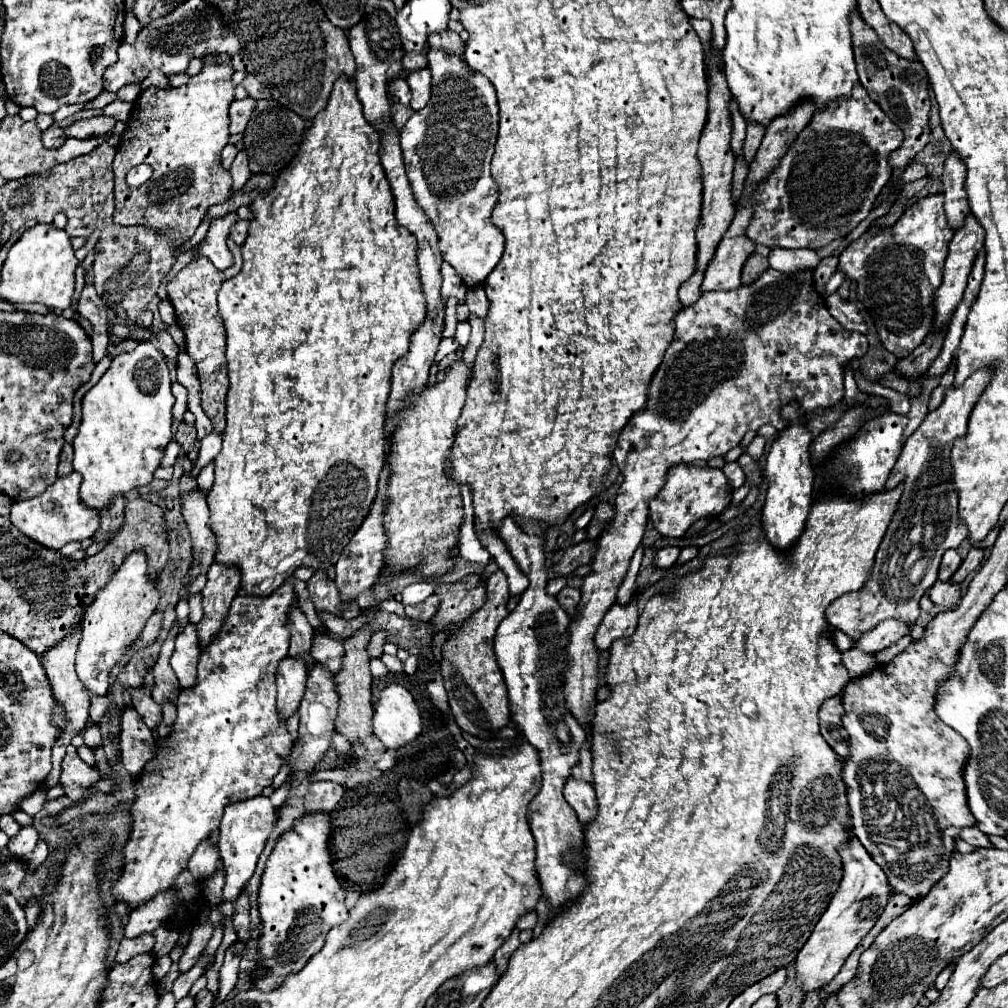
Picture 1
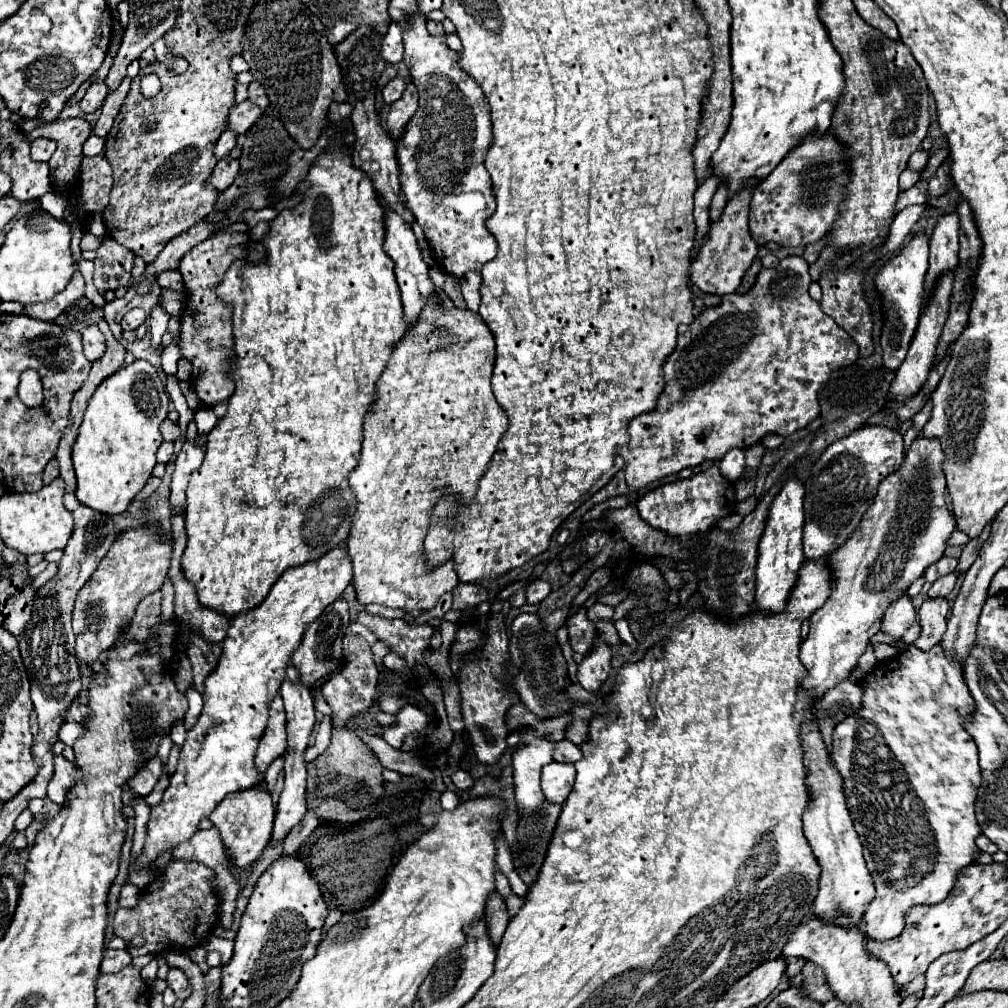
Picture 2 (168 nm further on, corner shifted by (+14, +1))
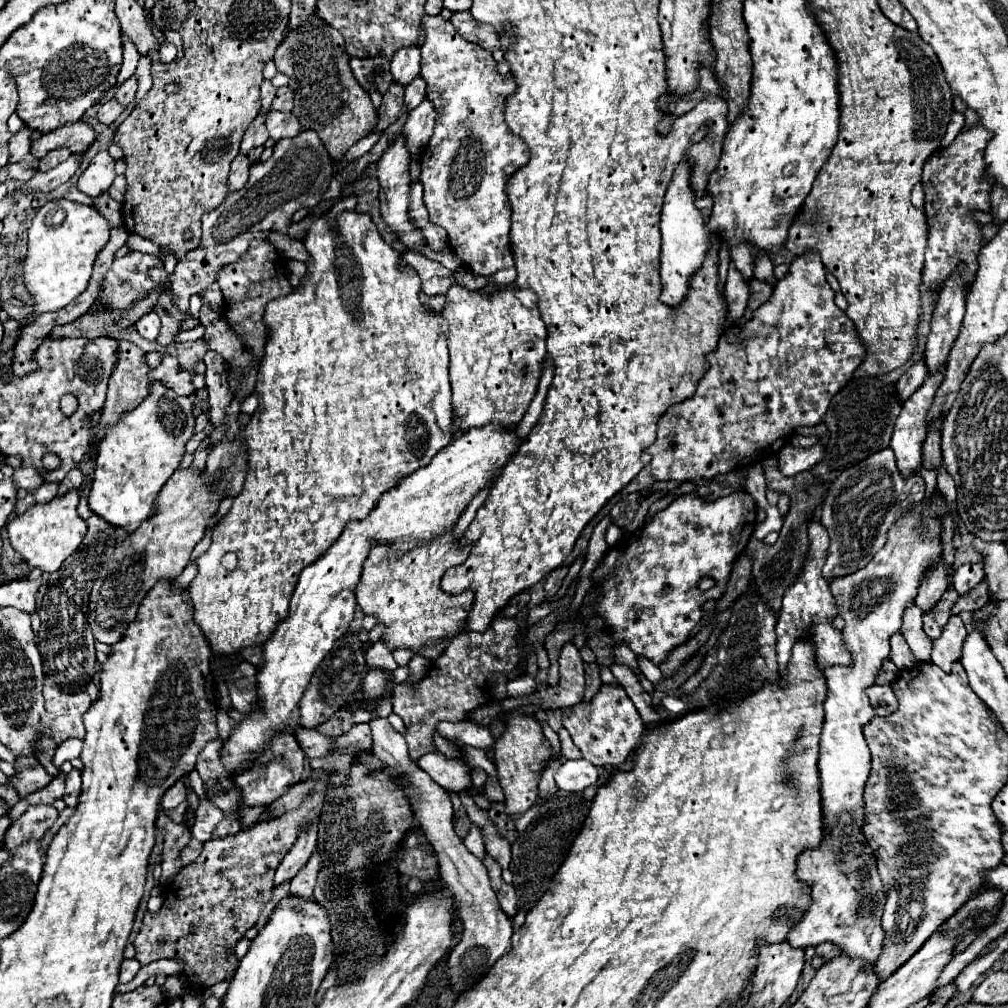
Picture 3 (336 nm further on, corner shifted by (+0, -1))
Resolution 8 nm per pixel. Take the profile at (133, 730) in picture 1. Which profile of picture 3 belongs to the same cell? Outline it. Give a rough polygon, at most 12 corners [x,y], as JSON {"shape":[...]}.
{"shape":[[180,783],[170,787],[162,797],[162,809],[176,809],[186,801],[186,785]]}

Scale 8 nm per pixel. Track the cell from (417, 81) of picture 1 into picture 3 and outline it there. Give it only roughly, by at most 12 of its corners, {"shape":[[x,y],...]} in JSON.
{"shape":[[422,101],[408,113],[402,133],[410,153],[422,155],[436,111]]}

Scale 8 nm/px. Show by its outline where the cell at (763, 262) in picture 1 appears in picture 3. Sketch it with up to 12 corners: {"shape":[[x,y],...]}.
{"shape":[[758,279],[750,283],[746,319],[772,295],[772,287]]}

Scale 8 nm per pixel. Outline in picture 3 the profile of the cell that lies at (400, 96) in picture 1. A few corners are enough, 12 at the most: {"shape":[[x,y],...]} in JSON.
{"shape":[[416,77],[406,85],[404,103],[408,109],[426,99],[426,83]]}

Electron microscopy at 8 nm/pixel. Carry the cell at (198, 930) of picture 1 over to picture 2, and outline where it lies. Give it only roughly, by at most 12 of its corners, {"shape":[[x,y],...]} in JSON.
{"shape":[[170,967],[166,981],[180,1001],[190,995],[188,979]]}

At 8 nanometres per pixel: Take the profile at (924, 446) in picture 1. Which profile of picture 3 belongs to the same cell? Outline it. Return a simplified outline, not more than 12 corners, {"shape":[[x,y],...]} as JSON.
{"shape":[[936,493],[830,591],[854,665],[824,671],[824,829],[864,825],[864,689],[942,551]]}

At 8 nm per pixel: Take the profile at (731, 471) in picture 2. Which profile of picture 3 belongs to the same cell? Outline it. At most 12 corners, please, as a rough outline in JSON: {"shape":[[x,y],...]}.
{"shape":[[786,445],[778,453],[780,471],[794,475],[824,459],[824,445]]}

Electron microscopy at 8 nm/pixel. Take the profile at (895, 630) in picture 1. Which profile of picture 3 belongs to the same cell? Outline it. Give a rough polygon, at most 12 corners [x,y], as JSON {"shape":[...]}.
{"shape":[[940,553],[926,571],[914,599],[922,611],[930,611],[948,589],[950,567]]}

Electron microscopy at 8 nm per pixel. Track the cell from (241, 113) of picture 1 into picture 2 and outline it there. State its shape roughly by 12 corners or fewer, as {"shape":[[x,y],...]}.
{"shape":[[250,101],[228,111],[226,129],[246,133],[264,113]]}

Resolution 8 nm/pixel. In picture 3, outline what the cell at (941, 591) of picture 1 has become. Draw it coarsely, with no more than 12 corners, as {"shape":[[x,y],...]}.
{"shape":[[952,615],[934,641],[932,663],[950,673],[960,661],[966,631]]}

